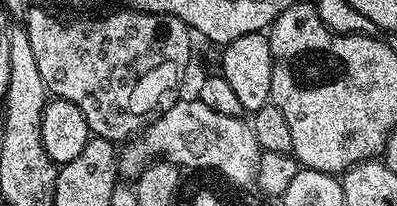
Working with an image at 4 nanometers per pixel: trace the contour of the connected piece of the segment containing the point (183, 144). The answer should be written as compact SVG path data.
M176 100L153 118L135 138L123 143L118 154L118 170L128 180L135 180L151 162L167 160L181 168L197 166L200 170L220 169L230 181L244 186L255 179L256 171L260 168L261 153L252 127L244 118L222 116L222 112L206 108L206 104L199 100Z

